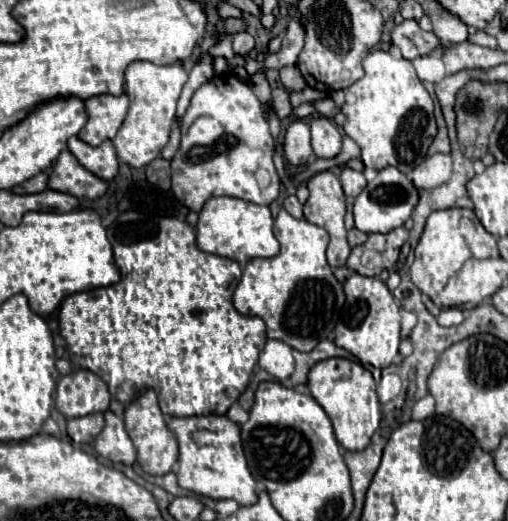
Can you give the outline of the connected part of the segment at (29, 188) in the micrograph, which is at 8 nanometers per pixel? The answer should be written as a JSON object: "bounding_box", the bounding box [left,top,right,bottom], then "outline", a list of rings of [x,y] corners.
{"bounding_box":[21,172,49,194],"outline":[[[39,172],[37,176],[33,176],[27,182],[23,182],[21,186],[23,186],[23,190],[27,194],[35,194],[35,192],[43,192],[47,188],[47,180],[49,180],[49,176],[45,172]]]}

